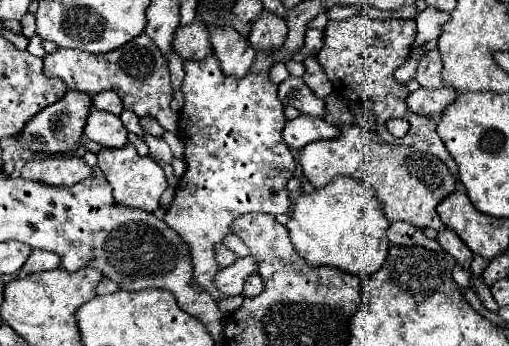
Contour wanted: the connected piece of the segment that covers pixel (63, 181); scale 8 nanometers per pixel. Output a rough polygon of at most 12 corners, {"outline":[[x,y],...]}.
{"outline":[[81,157],[27,161],[21,177],[69,187],[91,175]]}

